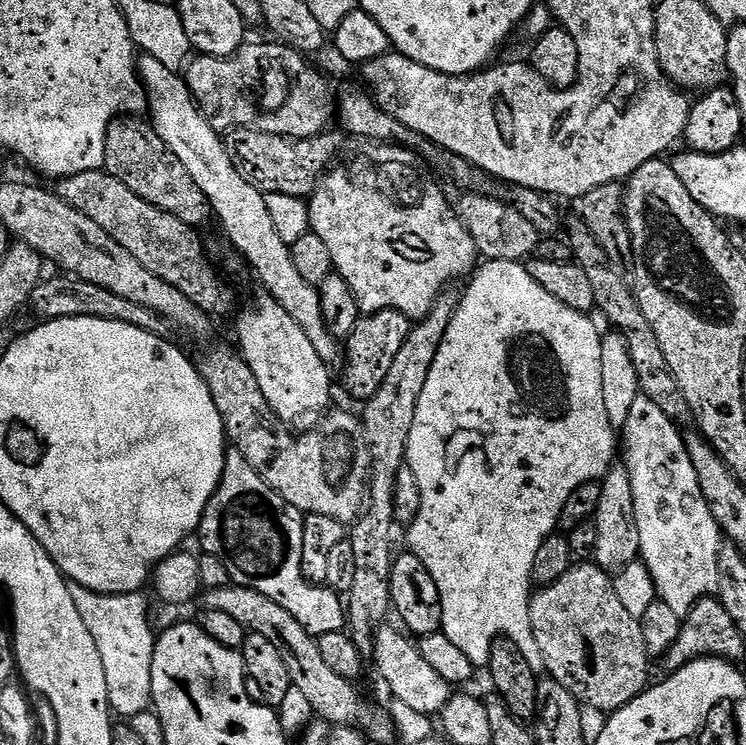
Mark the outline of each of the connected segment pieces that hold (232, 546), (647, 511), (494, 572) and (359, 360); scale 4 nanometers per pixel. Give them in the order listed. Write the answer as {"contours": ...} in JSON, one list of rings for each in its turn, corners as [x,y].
{"contours":[[[[234,446],[224,453],[224,473],[200,519],[198,537],[203,551],[220,558],[233,585],[251,590],[282,606],[315,638],[344,632],[346,604],[341,593],[314,586],[302,570],[302,534],[305,513],[282,498],[246,462]]],[[[642,394],[635,399],[631,416],[622,429],[628,444],[626,467],[634,497],[634,518],[640,539],[639,559],[642,562],[637,560],[617,573],[613,584],[622,606],[637,619],[646,614],[647,607],[657,597],[683,618],[696,603],[718,590],[718,558],[724,538],[698,482],[697,471],[683,442],[683,433],[677,428],[675,421]]],[[[496,259],[487,260],[481,263],[469,279],[470,286],[466,292],[459,297],[459,304],[453,314],[449,329],[446,330],[445,337],[442,338],[442,344],[438,348],[438,354],[434,357],[432,367],[427,375],[426,386],[422,388],[421,397],[418,398],[417,410],[414,412],[413,426],[410,427],[408,440],[408,449],[406,457],[407,471],[412,471],[412,476],[416,479],[416,488],[420,491],[420,509],[416,512],[416,517],[412,520],[412,525],[408,528],[408,544],[407,551],[412,552],[426,566],[426,570],[430,570],[430,578],[434,578],[434,586],[438,586],[438,594],[442,602],[442,631],[446,638],[450,638],[450,642],[454,642],[454,646],[458,646],[458,650],[462,650],[462,654],[466,654],[466,658],[470,658],[470,662],[477,669],[487,669],[490,662],[490,650],[492,643],[501,638],[507,638],[510,642],[514,642],[514,646],[518,646],[518,650],[522,650],[522,658],[526,658],[526,662],[530,662],[530,670],[534,670],[538,674],[544,672],[544,659],[542,652],[538,650],[538,642],[534,642],[534,630],[530,622],[530,606],[534,595],[534,581],[532,579],[532,571],[534,570],[534,558],[538,558],[538,546],[542,546],[542,542],[546,542],[548,536],[553,535],[557,531],[560,523],[560,515],[562,514],[562,506],[566,506],[566,498],[570,498],[570,494],[574,494],[574,490],[578,490],[578,486],[583,484],[591,484],[593,482],[603,481],[608,469],[613,467],[616,456],[616,436],[617,429],[613,428],[610,418],[606,414],[606,402],[602,402],[602,332],[596,329],[596,324],[591,319],[591,315],[571,310],[565,303],[558,301],[552,294],[547,293],[538,282],[534,282],[534,278],[530,277],[527,265],[521,261]]],[[[392,308],[361,315],[352,333],[346,337],[346,359],[342,364],[344,384],[354,399],[359,402],[368,401],[378,390],[385,381],[386,374],[389,373],[390,366],[393,365],[394,358],[397,357],[398,350],[401,350],[404,339],[410,334],[413,325],[413,321]]]]}

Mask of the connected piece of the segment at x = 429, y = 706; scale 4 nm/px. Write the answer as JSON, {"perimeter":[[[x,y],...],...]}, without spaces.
{"perimeter":[[[377,627],[374,632],[374,657],[376,656],[376,668],[380,671],[381,678],[393,692],[391,695],[398,702],[406,702],[406,706],[418,710],[418,714],[423,716],[432,718],[440,714],[454,695],[453,685],[437,674],[430,662],[426,662],[415,639],[409,638],[399,627],[383,627]]]}

